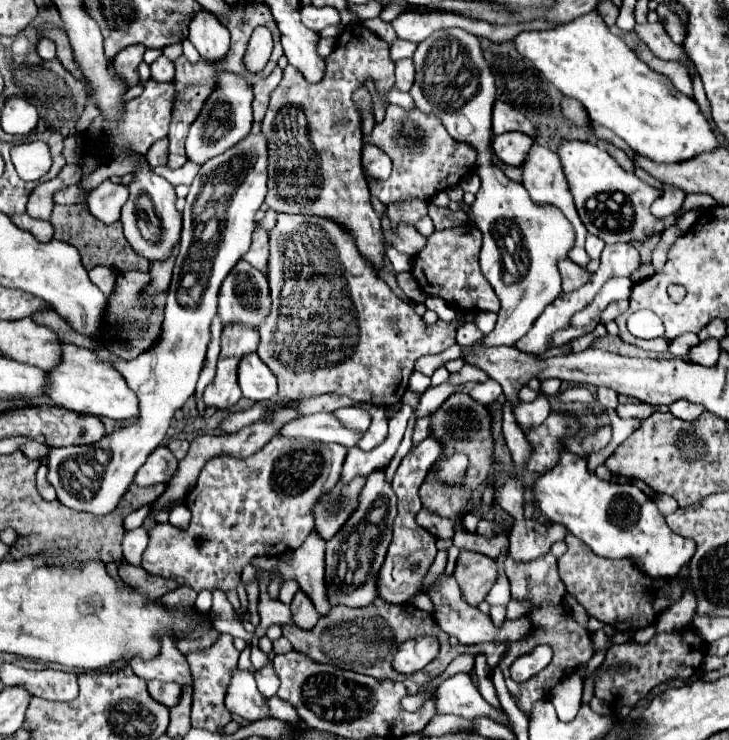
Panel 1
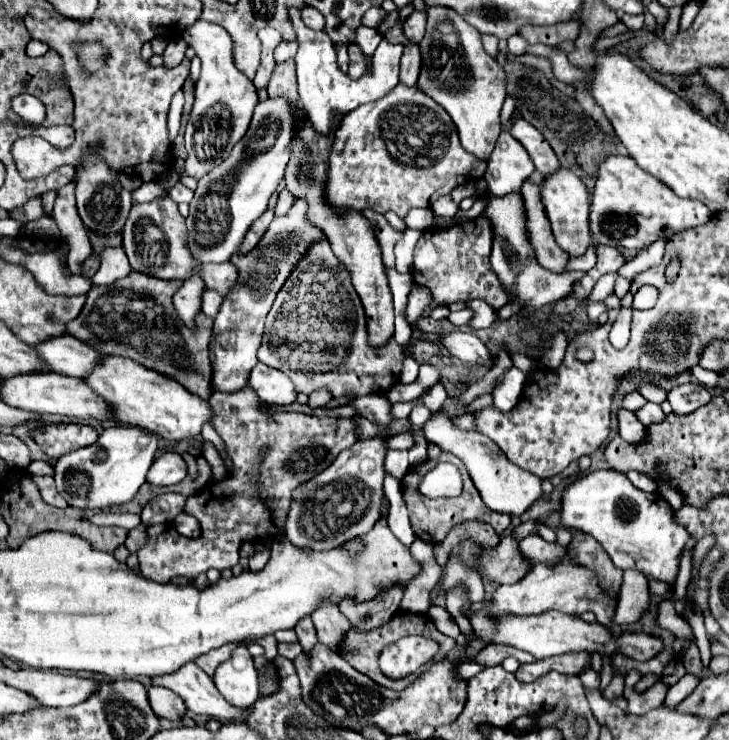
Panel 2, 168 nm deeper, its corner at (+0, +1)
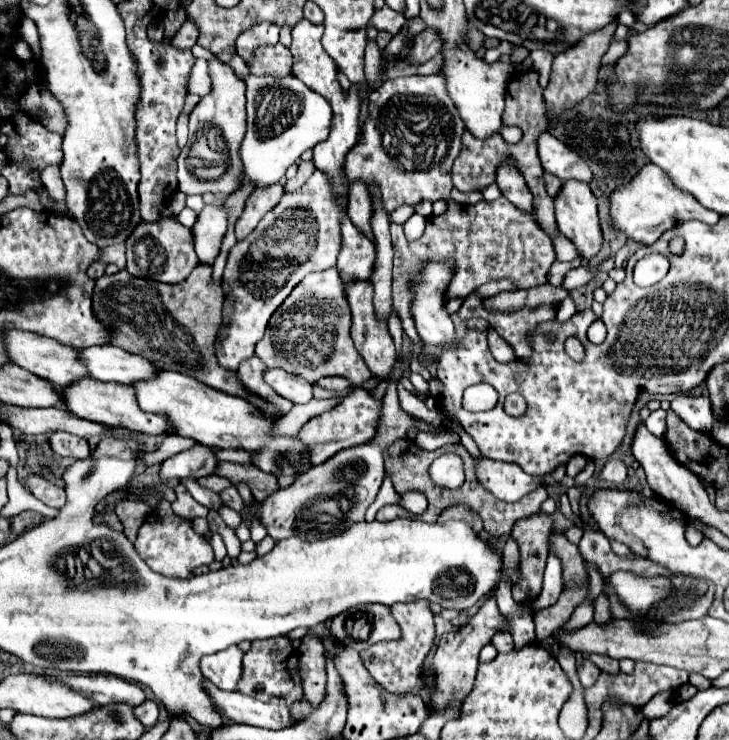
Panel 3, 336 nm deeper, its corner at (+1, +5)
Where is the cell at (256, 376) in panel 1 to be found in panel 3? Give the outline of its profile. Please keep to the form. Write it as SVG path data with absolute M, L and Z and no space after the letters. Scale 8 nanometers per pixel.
M265 369L263 379L275 393L279 393L281 397L285 397L293 403L307 403L313 397L311 383L307 383L303 377L297 377L283 369Z

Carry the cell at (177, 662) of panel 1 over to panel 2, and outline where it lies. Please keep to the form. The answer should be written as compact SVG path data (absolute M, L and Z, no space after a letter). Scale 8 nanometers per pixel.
M196 663L184 665L182 669L178 669L178 673L172 673L170 677L154 677L152 685L162 685L162 687L172 689L184 699L186 707L192 713L218 719L220 723L236 721L236 719L246 721L252 711L252 707L242 709L242 707L230 705L218 693L214 681Z

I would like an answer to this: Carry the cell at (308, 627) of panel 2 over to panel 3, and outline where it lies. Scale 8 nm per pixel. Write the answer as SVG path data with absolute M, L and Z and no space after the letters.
M309 631L305 637L301 637L297 653L299 653L299 673L303 681L303 695L313 705L317 705L325 697L325 683L327 683L323 643L313 631Z

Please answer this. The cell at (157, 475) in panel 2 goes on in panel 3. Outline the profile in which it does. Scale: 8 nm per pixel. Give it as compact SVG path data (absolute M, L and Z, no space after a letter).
M193 447L165 459L159 467L159 479L181 479L181 477L205 477L215 473L217 459L209 447Z

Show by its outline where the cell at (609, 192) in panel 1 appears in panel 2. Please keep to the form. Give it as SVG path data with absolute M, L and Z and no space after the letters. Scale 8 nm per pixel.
M610 157L600 163L590 205L590 229L600 245L644 249L656 239L670 239L682 229L704 225L710 217L706 205L678 197L662 181L642 171L632 157Z

